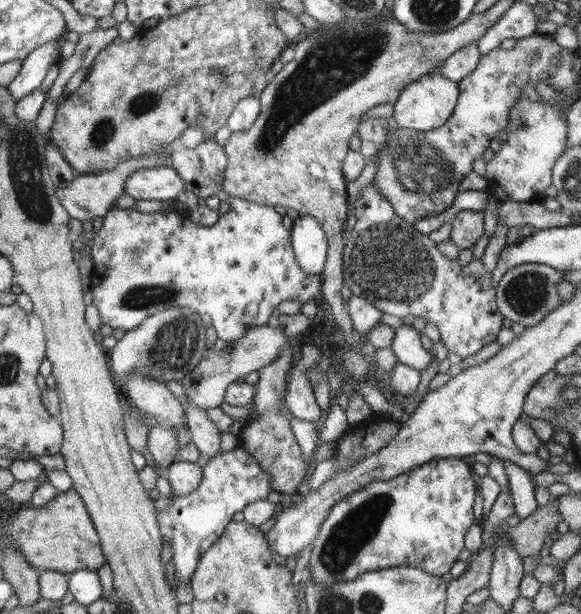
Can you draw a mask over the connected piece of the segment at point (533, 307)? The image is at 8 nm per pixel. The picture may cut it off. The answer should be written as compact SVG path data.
M522 263L510 268L495 289L498 311L511 322L531 327L542 322L550 312L560 306L558 284L564 280L564 272L542 263Z

